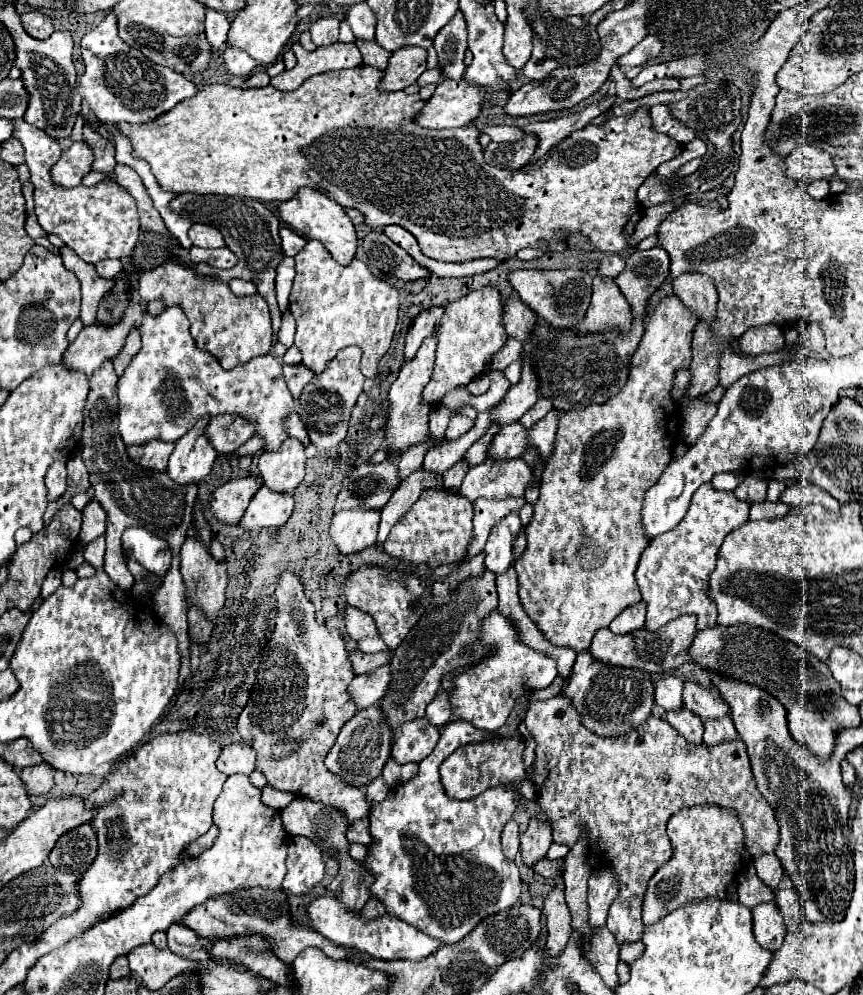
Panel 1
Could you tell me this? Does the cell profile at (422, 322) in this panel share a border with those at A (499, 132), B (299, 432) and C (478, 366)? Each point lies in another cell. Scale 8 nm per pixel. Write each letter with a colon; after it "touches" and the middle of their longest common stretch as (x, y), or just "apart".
A: apart
B: apart
C: touches (441, 317)

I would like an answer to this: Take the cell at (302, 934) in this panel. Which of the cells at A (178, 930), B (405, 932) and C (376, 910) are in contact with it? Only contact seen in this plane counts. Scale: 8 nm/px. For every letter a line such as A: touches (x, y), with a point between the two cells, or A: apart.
A: touches (191, 928)
B: touches (326, 937)
C: apart

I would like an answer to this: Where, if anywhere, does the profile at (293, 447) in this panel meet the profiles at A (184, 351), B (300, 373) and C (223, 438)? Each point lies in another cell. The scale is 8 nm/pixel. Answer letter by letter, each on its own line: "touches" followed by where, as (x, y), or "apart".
A: touches (276, 448)
B: apart
C: apart

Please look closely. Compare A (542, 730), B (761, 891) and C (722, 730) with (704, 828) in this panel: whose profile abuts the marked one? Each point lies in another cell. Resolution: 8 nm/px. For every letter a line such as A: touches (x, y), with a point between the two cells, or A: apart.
A: touches (671, 843)
B: touches (740, 871)
C: apart

